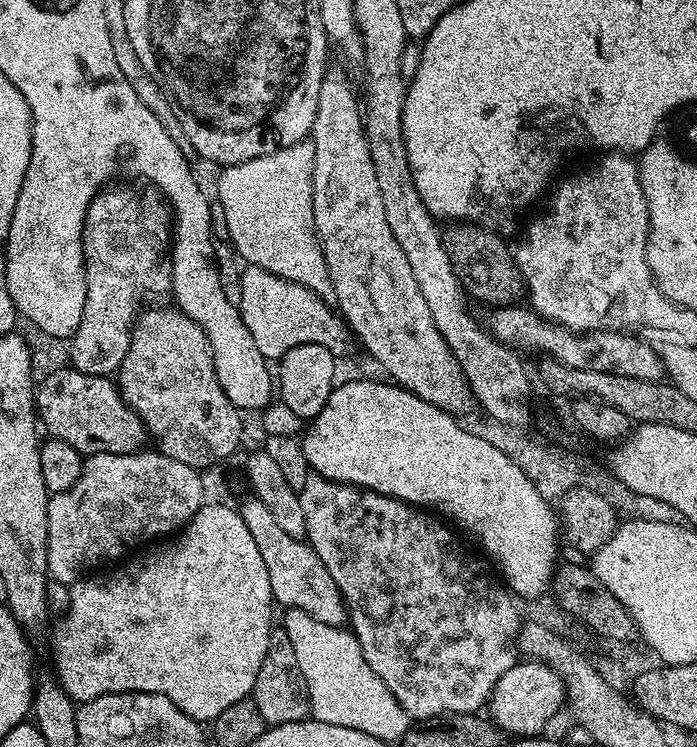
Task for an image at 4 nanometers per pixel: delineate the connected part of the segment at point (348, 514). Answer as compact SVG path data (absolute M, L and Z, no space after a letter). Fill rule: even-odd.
M309 474L306 478L306 486L302 486L299 494L302 502L302 515L306 518L307 543L312 545L318 558L322 558L322 566L326 566L326 570L330 570L330 578L334 578L334 586L338 586L340 595L344 597L344 603L348 610L347 623L356 636L358 646L362 650L370 670L374 670L374 674L378 674L378 678L382 678L382 682L386 682L386 690L390 690L390 694L394 694L394 698L398 698L402 710L406 710L408 717L416 722L429 720L435 716L448 716L451 712L479 713L492 699L492 691L498 678L502 678L502 674L506 674L506 670L510 670L510 666L514 666L518 662L516 643L520 635L522 619L520 620L520 612L516 609L515 602L517 603L517 601L514 599L513 593L499 583L496 585L480 569L478 561L468 560L463 546L452 537L453 529L447 523L441 522L435 515L429 514L427 511L407 504L405 500L395 500L393 496L383 496L377 492L356 488L352 484L341 484L339 479L327 480L326 477L316 476L316 474Z

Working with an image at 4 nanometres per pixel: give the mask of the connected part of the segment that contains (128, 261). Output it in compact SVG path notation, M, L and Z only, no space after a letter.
M105 187L90 202L82 230L84 273L86 274L86 306L82 322L67 345L71 367L82 374L111 377L119 373L132 341L132 326L136 323L136 300L171 293L172 262L170 259L170 208L155 191L139 192L136 188Z

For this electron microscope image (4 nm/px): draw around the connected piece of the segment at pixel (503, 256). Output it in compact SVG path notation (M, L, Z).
M452 222L442 235L446 254L450 254L450 266L454 266L454 274L458 274L465 293L473 301L488 304L489 309L511 308L525 299L526 287L513 249L510 246L508 249L507 242L496 232L499 231L475 222Z

